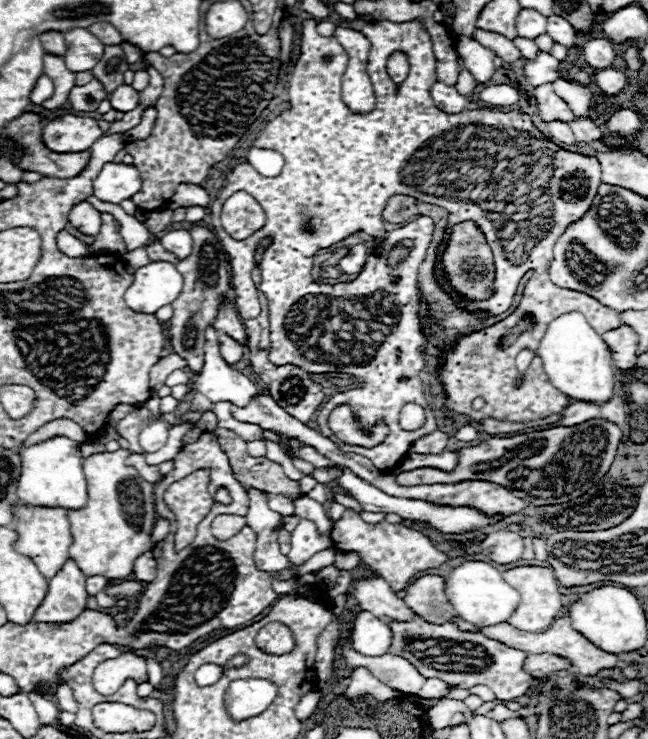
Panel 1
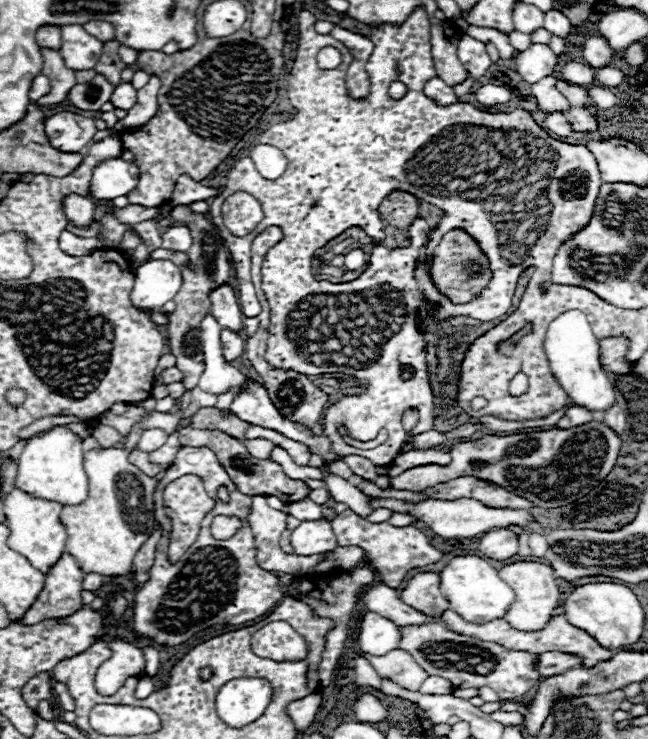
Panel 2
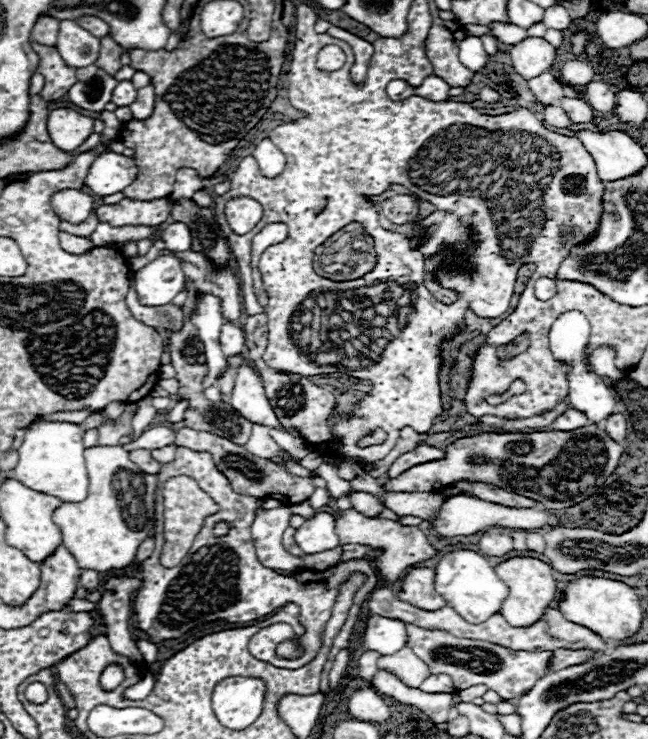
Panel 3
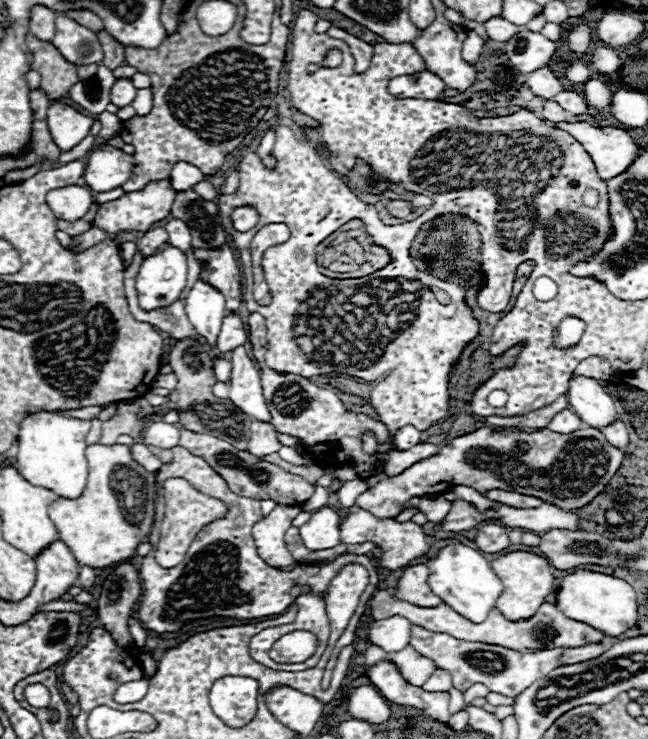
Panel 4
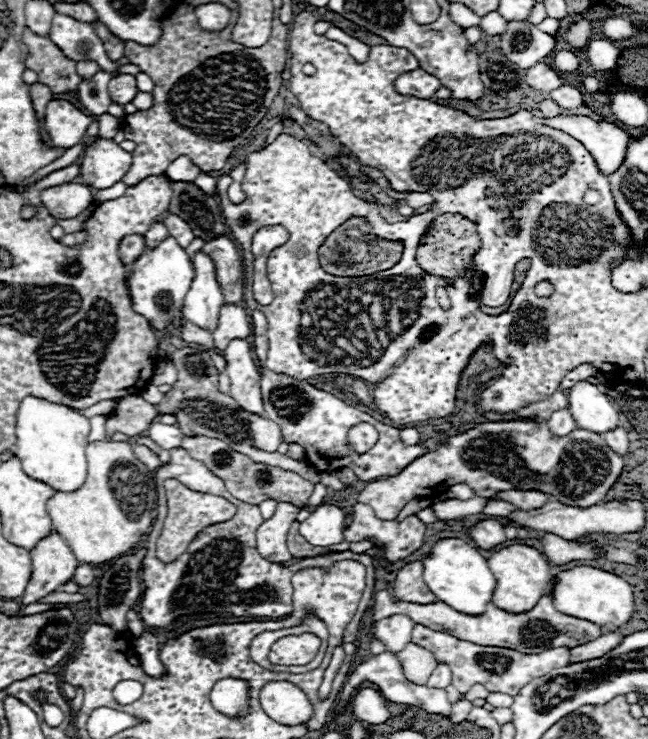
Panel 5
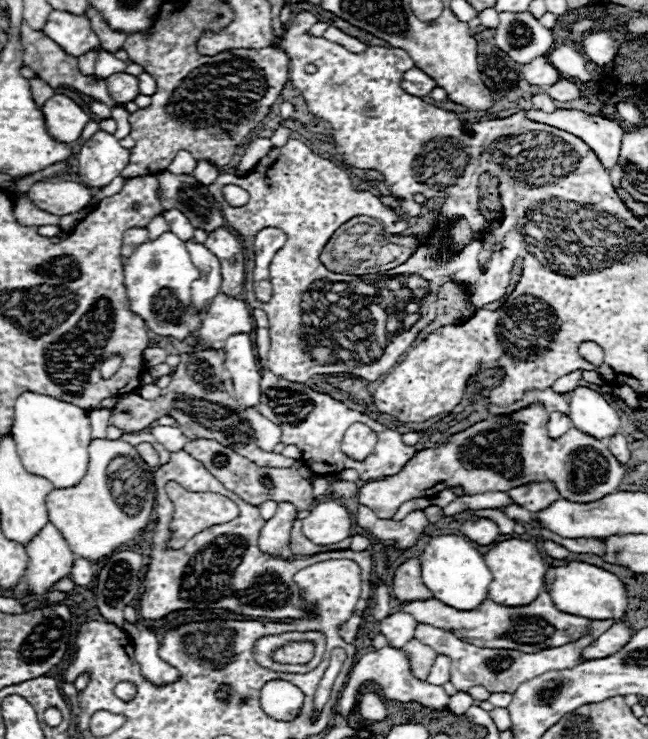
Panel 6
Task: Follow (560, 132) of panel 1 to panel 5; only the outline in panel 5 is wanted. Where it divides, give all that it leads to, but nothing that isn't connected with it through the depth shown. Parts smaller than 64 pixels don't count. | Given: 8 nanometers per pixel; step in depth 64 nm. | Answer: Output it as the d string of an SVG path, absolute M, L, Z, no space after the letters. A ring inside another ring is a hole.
M550 98L542 100L542 102L538 104L538 108L540 108L540 114L546 116L546 118L554 118L554 116L558 116L558 114L564 114L564 110L562 110L554 100L550 100Z

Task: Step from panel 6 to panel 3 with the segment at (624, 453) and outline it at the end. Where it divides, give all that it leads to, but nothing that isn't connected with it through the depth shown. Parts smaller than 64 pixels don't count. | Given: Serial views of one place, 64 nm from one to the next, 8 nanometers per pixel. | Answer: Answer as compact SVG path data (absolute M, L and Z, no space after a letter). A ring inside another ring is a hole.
M614 412L610 414L606 420L604 420L604 430L616 440L616 442L622 442L626 438L626 420L620 412Z

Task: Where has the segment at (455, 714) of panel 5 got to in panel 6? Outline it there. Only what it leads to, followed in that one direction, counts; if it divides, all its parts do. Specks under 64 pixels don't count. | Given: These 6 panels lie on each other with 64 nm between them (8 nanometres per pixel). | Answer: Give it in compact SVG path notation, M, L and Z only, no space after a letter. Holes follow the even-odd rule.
M458 692L456 696L452 696L450 698L450 712L452 714L456 714L456 716L464 716L466 714L466 710L470 708L474 704L474 700L466 694L466 692Z

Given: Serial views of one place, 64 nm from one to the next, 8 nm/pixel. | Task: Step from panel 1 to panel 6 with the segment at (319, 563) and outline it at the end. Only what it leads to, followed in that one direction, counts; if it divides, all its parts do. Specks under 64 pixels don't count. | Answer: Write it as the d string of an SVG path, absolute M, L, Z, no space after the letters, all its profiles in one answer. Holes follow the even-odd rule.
M280 502L276 514L266 520L266 524L260 530L258 546L266 554L276 554L280 558L290 558L290 530L296 520L296 508L290 502Z

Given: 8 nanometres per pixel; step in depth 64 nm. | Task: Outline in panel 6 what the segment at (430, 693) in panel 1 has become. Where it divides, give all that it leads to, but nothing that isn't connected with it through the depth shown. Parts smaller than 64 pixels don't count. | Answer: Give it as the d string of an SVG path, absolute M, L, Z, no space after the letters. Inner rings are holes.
M438 656L432 666L432 672L428 676L428 682L442 686L448 680L450 680L450 660L448 660L448 656Z

